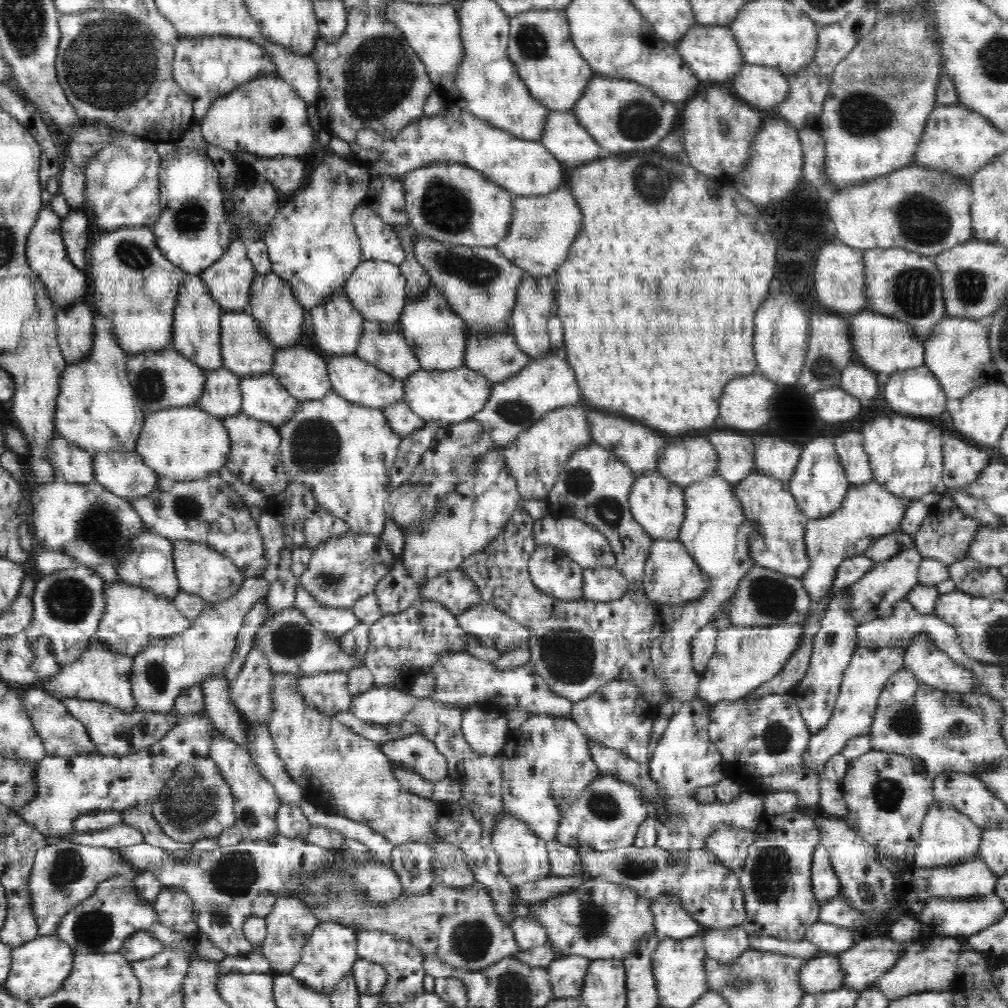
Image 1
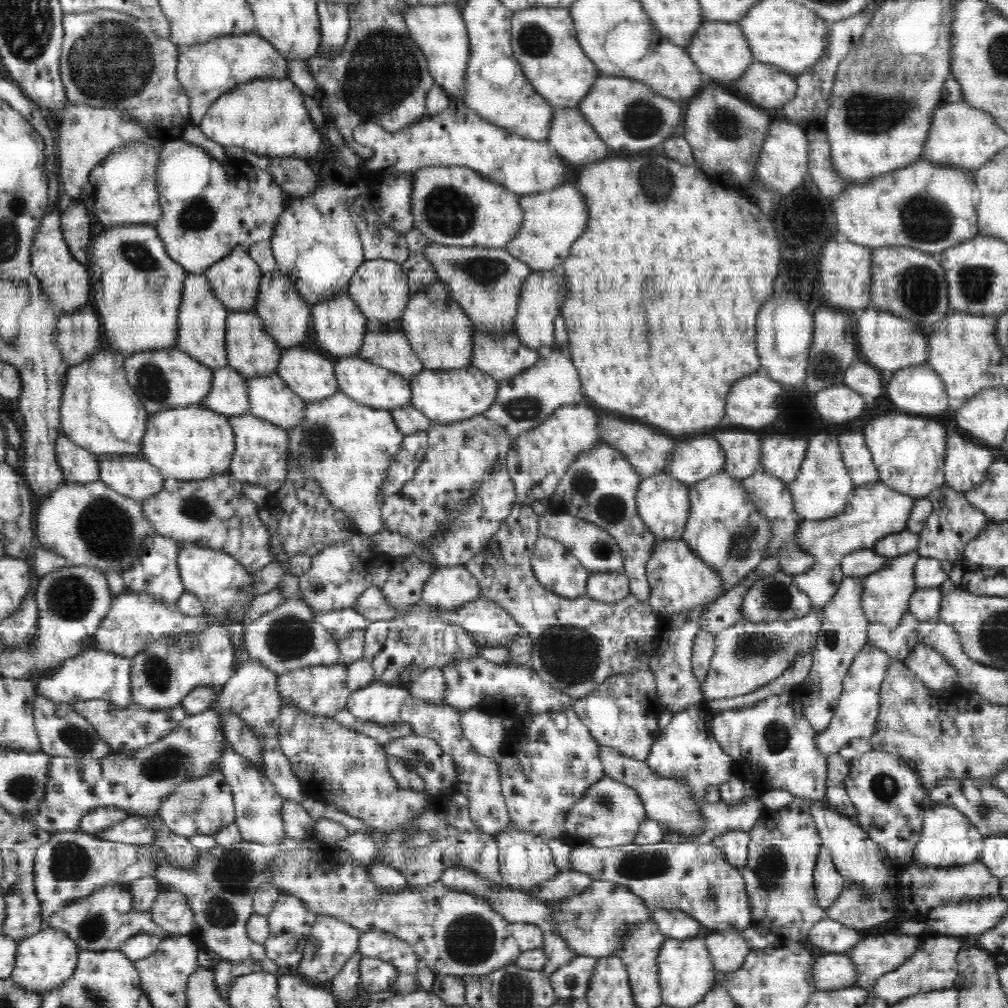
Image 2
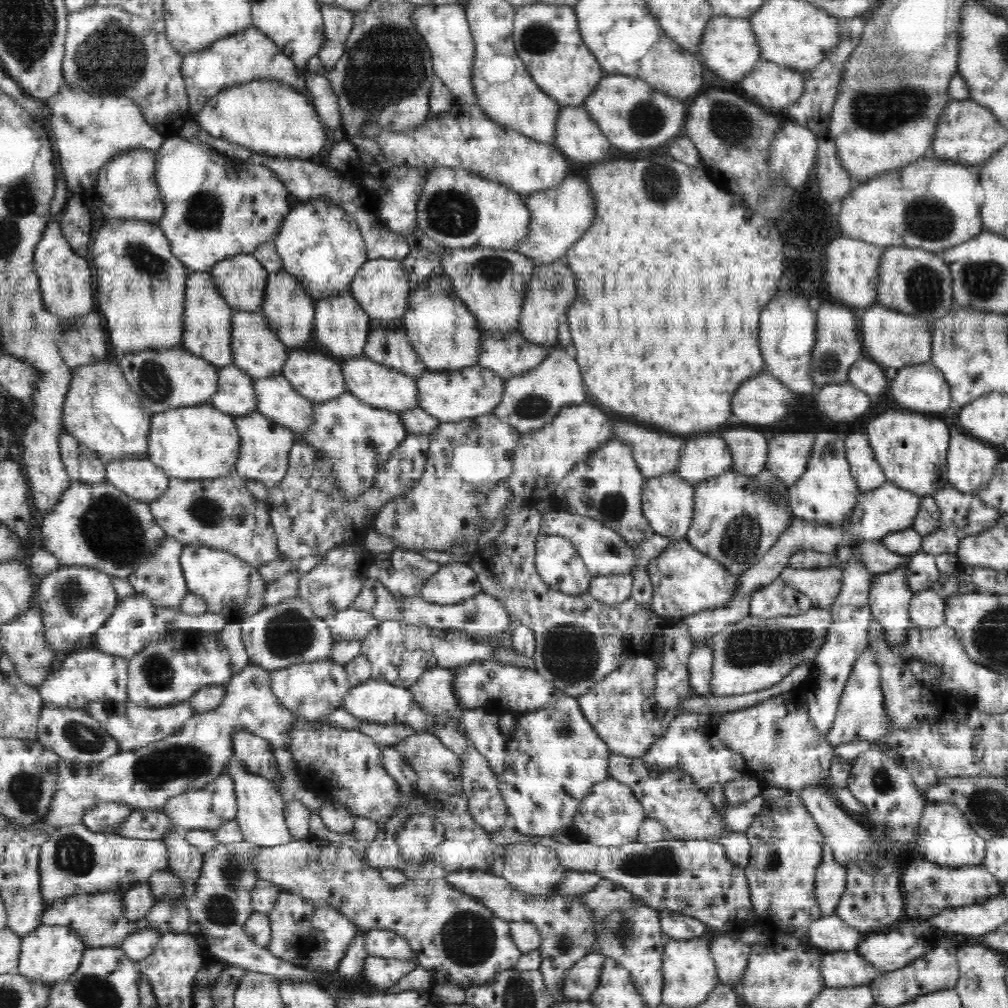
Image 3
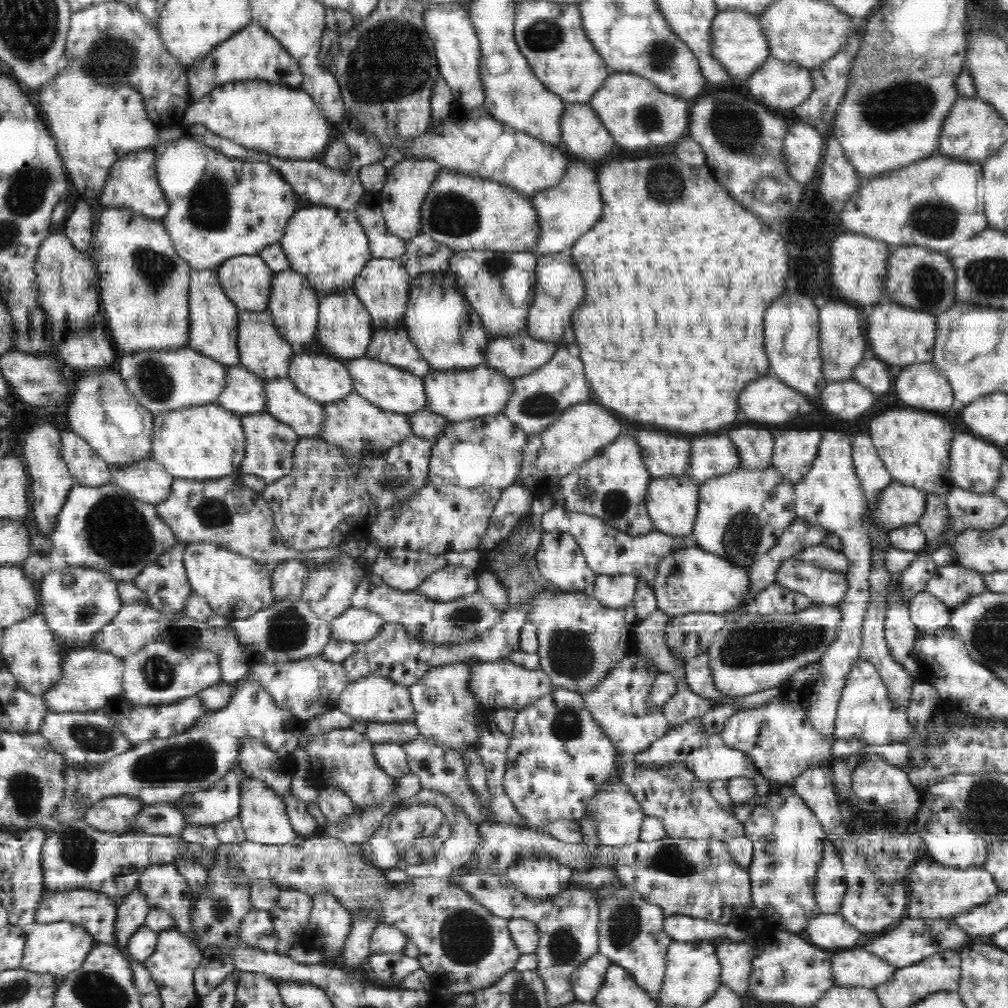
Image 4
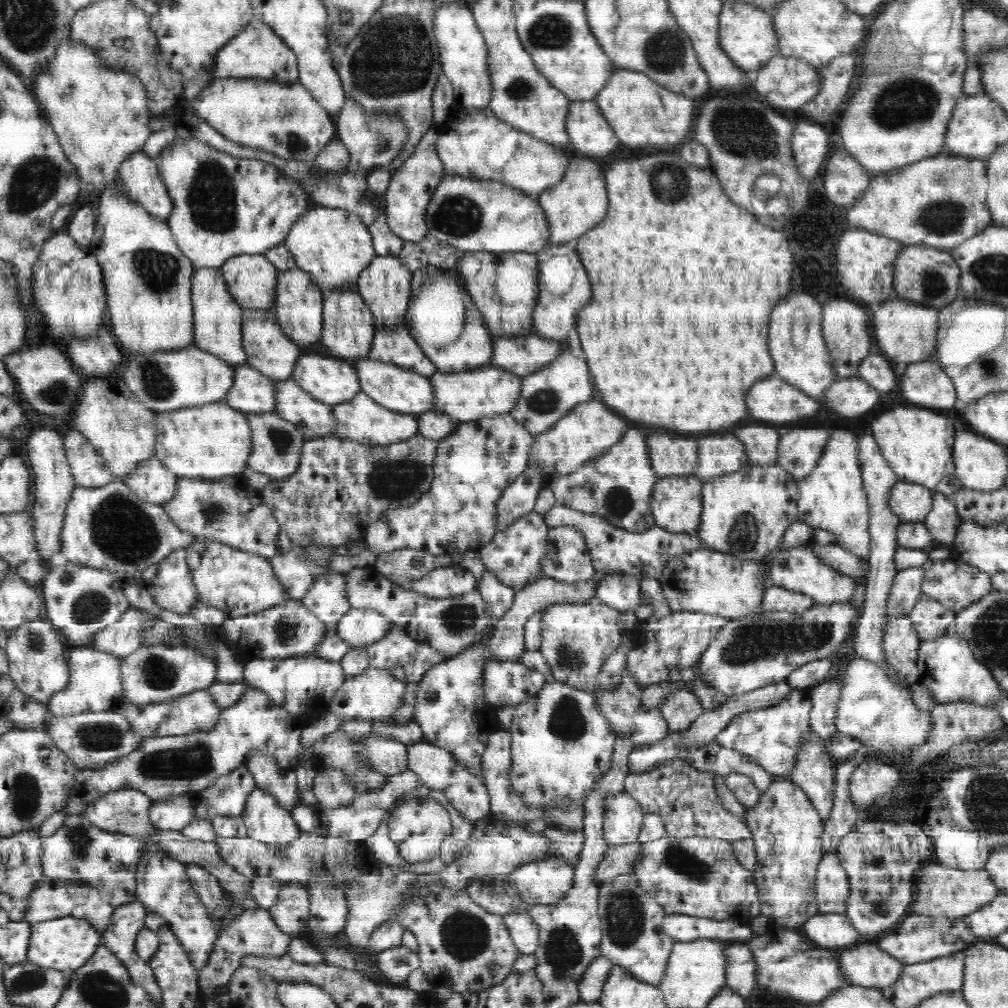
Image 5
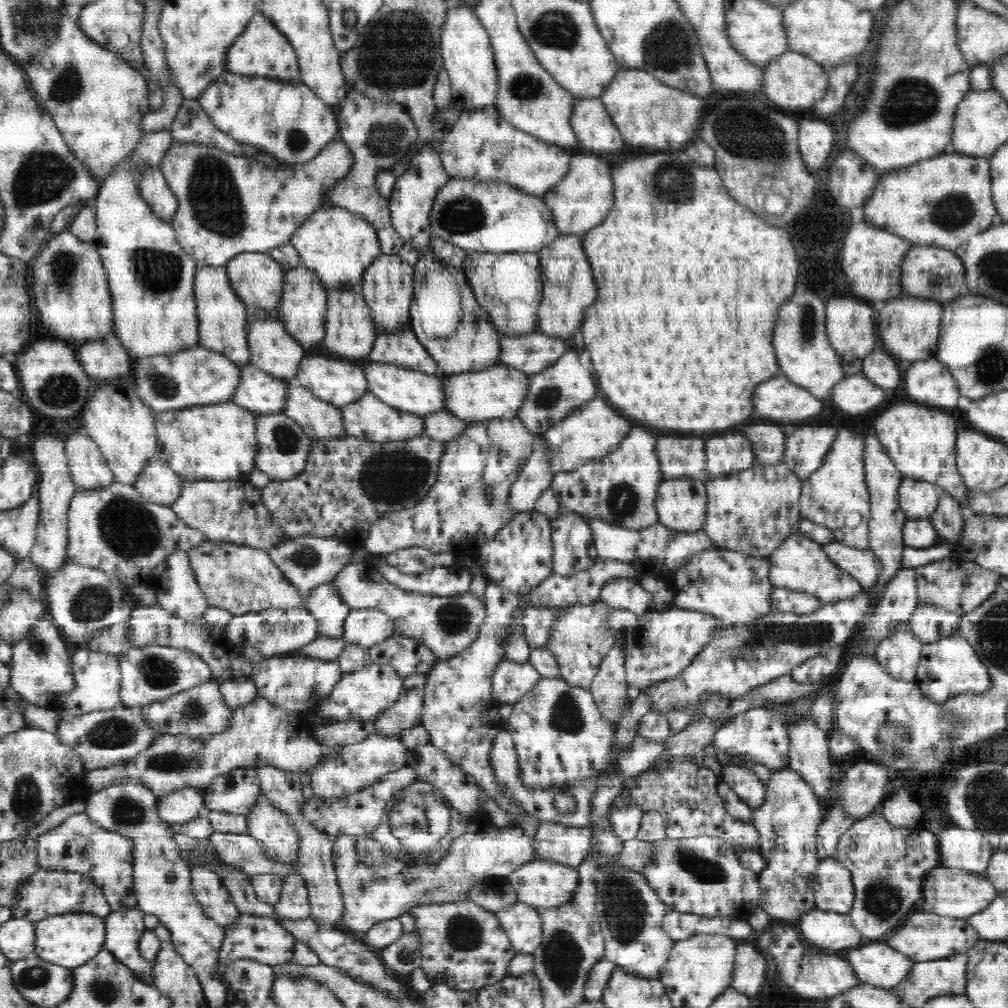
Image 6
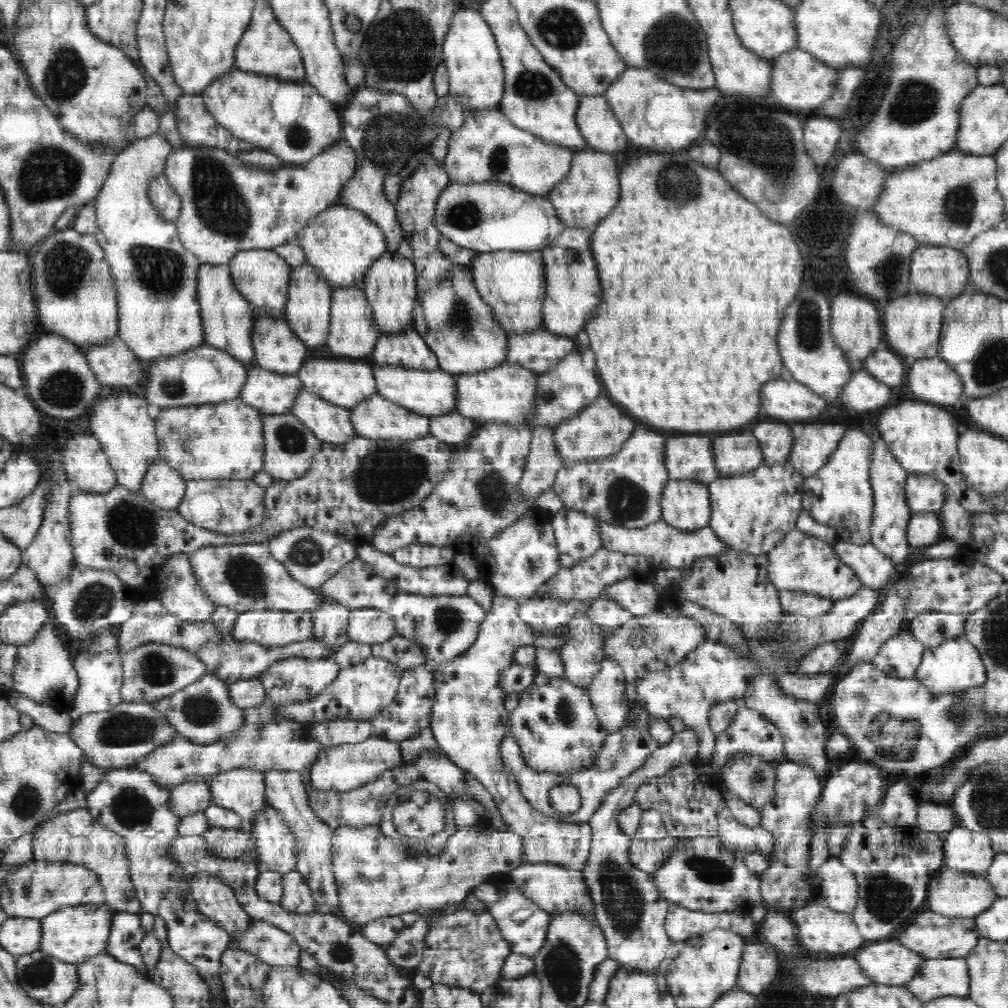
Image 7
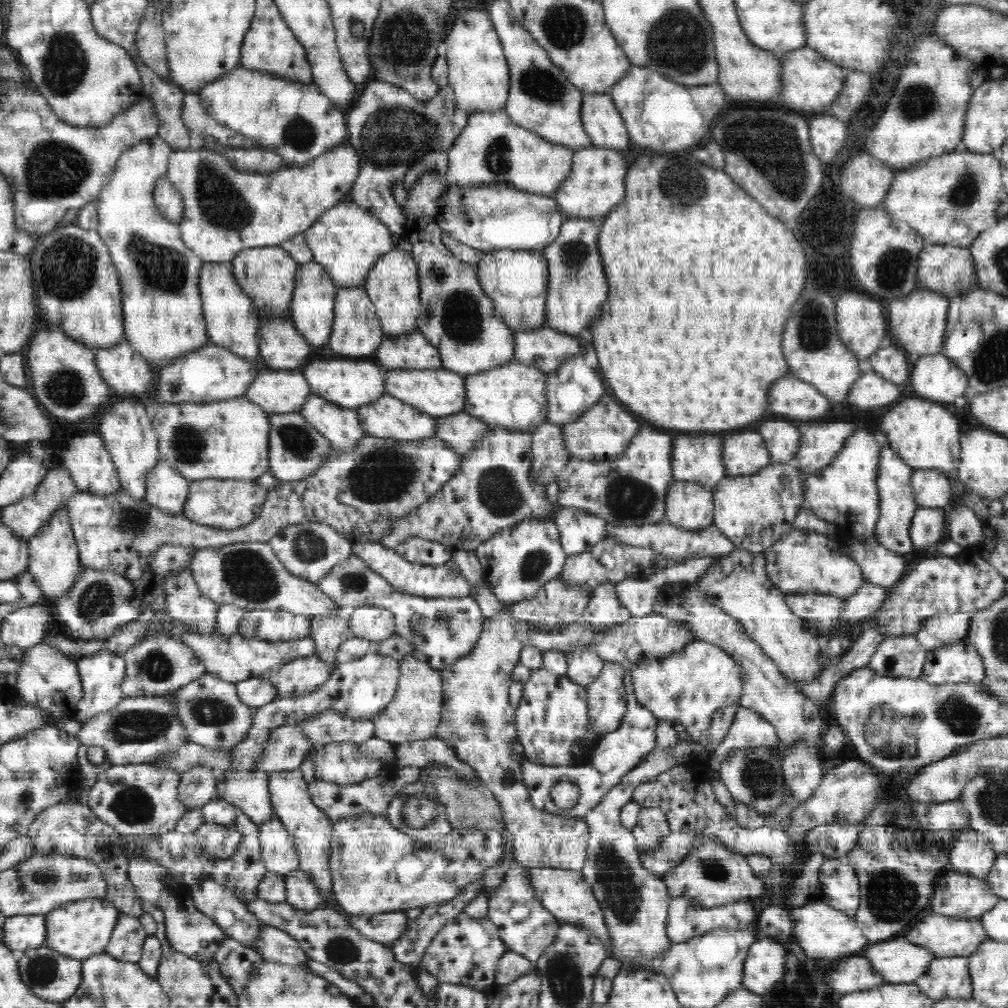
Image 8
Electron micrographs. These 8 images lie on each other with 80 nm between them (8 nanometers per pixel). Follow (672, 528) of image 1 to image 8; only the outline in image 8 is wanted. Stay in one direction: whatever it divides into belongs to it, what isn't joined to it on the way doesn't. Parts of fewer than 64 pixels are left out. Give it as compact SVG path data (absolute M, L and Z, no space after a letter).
M676 481L665 494L666 520L672 525L696 531L713 524L713 492L692 481Z

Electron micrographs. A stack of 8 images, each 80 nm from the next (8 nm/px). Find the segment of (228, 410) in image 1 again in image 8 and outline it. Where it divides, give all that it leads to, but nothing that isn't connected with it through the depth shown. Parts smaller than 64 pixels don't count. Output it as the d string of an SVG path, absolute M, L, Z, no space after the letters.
M262 367L243 396L269 414L286 414L300 412L311 394L310 385L300 370L274 371Z

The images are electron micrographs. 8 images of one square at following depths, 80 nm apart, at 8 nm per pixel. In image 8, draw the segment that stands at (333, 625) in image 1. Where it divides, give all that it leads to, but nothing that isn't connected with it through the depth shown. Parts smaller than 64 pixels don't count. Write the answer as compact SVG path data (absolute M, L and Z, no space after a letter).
M365 605L351 611L349 629L356 638L381 641L395 634L395 617L392 612Z

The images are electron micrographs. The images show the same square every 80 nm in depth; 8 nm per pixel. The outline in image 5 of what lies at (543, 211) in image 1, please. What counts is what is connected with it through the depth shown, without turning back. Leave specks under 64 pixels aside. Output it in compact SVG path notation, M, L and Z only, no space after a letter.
M592 157L571 158L568 170L559 184L536 196L536 199L547 216L549 237L546 246L567 243L594 228L606 216L609 197L605 169L600 168Z

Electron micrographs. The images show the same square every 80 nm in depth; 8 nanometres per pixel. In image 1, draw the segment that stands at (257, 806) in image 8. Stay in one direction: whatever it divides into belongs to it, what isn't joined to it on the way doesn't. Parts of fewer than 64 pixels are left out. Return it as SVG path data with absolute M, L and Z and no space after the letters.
M210 757L198 759L195 763L179 764L148 809L166 836L188 844L202 838L217 839L224 830L235 827L238 821L232 789Z

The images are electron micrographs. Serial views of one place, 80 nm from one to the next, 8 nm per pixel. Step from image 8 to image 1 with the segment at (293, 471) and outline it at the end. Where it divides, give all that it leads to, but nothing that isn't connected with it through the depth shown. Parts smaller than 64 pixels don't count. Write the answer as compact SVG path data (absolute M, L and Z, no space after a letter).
M242 412L222 419L231 440L224 472L230 472L244 484L258 488L262 494L270 499L280 492L284 492L284 489L288 488L289 477L280 460L279 444L281 438L278 426L250 418Z

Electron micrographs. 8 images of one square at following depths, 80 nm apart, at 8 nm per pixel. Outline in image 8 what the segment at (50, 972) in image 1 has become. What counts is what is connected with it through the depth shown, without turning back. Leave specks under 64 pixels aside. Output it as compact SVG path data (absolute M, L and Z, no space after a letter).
M105 897L84 898L76 902L62 904L45 915L46 940L43 946L59 952L66 958L86 960L92 955L105 952L111 932L118 922L121 912Z

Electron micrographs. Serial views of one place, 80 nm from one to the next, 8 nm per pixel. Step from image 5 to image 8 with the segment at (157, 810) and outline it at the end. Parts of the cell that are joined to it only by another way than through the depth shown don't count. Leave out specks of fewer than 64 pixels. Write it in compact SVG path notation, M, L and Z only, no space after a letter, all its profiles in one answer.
M196 766L181 776L177 791L179 801L188 809L201 809L217 794L220 773L214 768Z

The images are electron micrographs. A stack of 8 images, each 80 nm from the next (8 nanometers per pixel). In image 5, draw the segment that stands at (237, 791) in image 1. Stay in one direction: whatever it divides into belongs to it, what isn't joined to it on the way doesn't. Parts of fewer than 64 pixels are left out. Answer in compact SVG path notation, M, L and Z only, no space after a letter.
M256 787L248 795L244 810L241 818L247 837L268 845L268 848L282 850L301 833L291 813L261 788Z

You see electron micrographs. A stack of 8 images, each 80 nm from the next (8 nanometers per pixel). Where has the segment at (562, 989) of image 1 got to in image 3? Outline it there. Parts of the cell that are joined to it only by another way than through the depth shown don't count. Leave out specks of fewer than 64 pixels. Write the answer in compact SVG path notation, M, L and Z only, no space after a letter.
M601 952L588 953L564 973L561 991L566 1001L589 1000L599 985L604 957Z

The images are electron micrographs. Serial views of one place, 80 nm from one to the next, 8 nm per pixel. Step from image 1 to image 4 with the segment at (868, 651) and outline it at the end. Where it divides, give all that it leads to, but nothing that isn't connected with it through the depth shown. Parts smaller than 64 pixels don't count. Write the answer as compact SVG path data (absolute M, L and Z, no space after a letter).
M860 657L852 665L851 672L848 674L846 685L842 690L840 702L837 706L835 729L832 738L834 740L858 739L866 741L868 745L881 745L903 742L904 739L913 737L913 734L916 732L914 726L908 721L907 709L895 708L893 699L888 695L889 690L882 683L880 674L873 664Z

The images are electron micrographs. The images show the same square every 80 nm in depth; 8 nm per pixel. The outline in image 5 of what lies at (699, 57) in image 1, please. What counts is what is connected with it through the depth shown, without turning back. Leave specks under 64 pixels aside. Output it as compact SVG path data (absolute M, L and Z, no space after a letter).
M723 3L719 16L719 41L724 53L746 73L760 71L768 60L780 55L771 13L754 6L753 3Z

